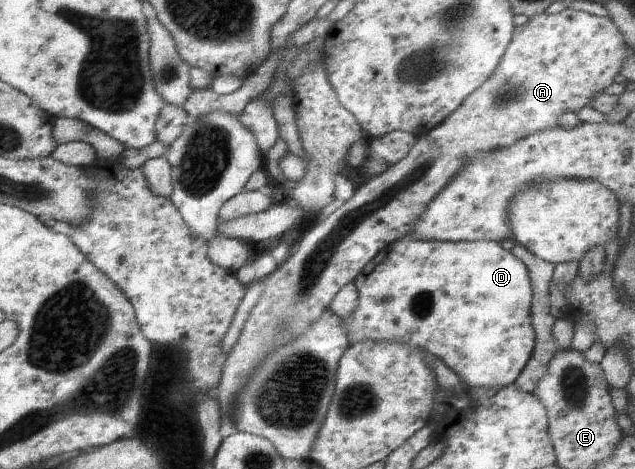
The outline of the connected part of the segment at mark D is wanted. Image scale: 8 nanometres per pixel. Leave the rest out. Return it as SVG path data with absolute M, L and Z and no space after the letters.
M408 236L398 238L382 251L379 251L372 261L369 261L358 274L354 281L358 292L358 307L351 317L341 320L347 329L350 344L356 342L398 342L400 344L412 344L424 349L428 354L440 357L440 359L459 375L462 383L476 386L477 388L489 388L492 386L504 386L514 383L528 363L535 348L535 331L531 318L531 305L533 291L529 278L528 268L510 253L510 250L502 248L498 242L476 240L471 242L447 242L440 240L419 240Z

